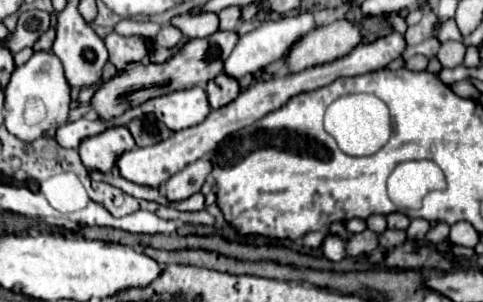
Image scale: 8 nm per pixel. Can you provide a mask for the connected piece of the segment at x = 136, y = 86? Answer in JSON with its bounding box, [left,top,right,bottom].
[92,32,238,118]

